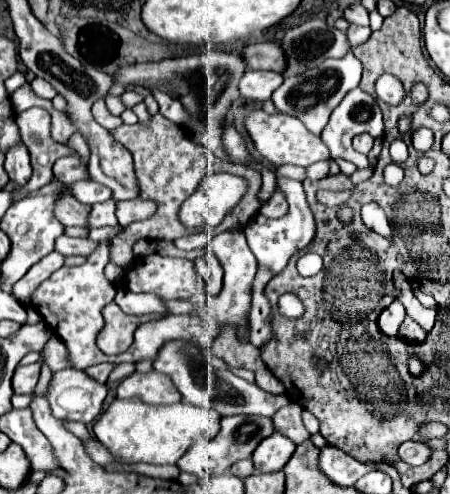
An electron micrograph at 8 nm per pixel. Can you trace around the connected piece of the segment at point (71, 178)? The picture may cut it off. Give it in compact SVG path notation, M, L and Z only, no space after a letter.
M67 156L67 158L59 158L59 160L55 162L53 174L55 174L57 180L65 182L67 186L71 186L73 182L83 180L83 178L87 176L87 170L85 170L85 166L83 166L77 158Z

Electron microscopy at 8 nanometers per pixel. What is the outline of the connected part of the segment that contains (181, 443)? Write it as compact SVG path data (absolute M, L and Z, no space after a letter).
M115 398L93 426L95 438L105 444L113 456L137 464L177 464L197 438L213 438L219 432L219 412L213 408L195 408L181 400L179 404L143 404L139 398Z

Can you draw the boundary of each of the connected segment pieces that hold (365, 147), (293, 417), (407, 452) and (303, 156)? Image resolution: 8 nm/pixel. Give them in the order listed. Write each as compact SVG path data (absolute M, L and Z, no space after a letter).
M359 134L353 138L353 148L361 154L367 154L373 148L373 138L369 134Z
M289 404L273 416L275 430L281 434L287 434L295 444L303 444L303 442L311 440L311 434L305 430L305 426L301 422L301 412L303 412L303 408L299 404Z
M407 440L399 446L399 458L411 466L421 466L425 464L429 458L431 458L431 448L423 442L413 442L413 440Z
M253 110L245 118L245 130L255 146L255 156L259 156L263 162L269 162L271 166L279 168L285 164L293 166L311 166L319 160L329 160L329 148L323 144L321 136L315 136L313 132L307 132L307 128L295 120L293 116L275 112L267 114L263 110Z

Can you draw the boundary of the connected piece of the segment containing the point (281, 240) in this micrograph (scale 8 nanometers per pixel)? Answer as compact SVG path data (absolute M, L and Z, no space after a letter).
M279 178L279 188L285 192L287 202L289 202L289 212L287 216L279 218L279 220L267 220L261 214L257 214L245 228L245 236L247 236L247 244L251 248L251 252L257 258L257 264L261 268L267 268L269 272L273 272L273 276L277 276L289 262L289 258L299 250L305 248L313 234L315 234L315 222L313 222L313 214L309 210L309 204L305 200L305 192L301 182L297 180L285 180Z

